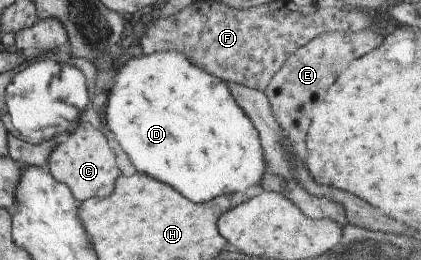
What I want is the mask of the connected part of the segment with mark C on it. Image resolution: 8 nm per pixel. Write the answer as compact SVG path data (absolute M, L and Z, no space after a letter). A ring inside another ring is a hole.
M79 122L74 132L62 136L59 145L47 157L47 172L55 181L67 185L76 201L86 202L89 197L107 197L121 174L115 160L115 151L107 145L105 135L89 123Z

